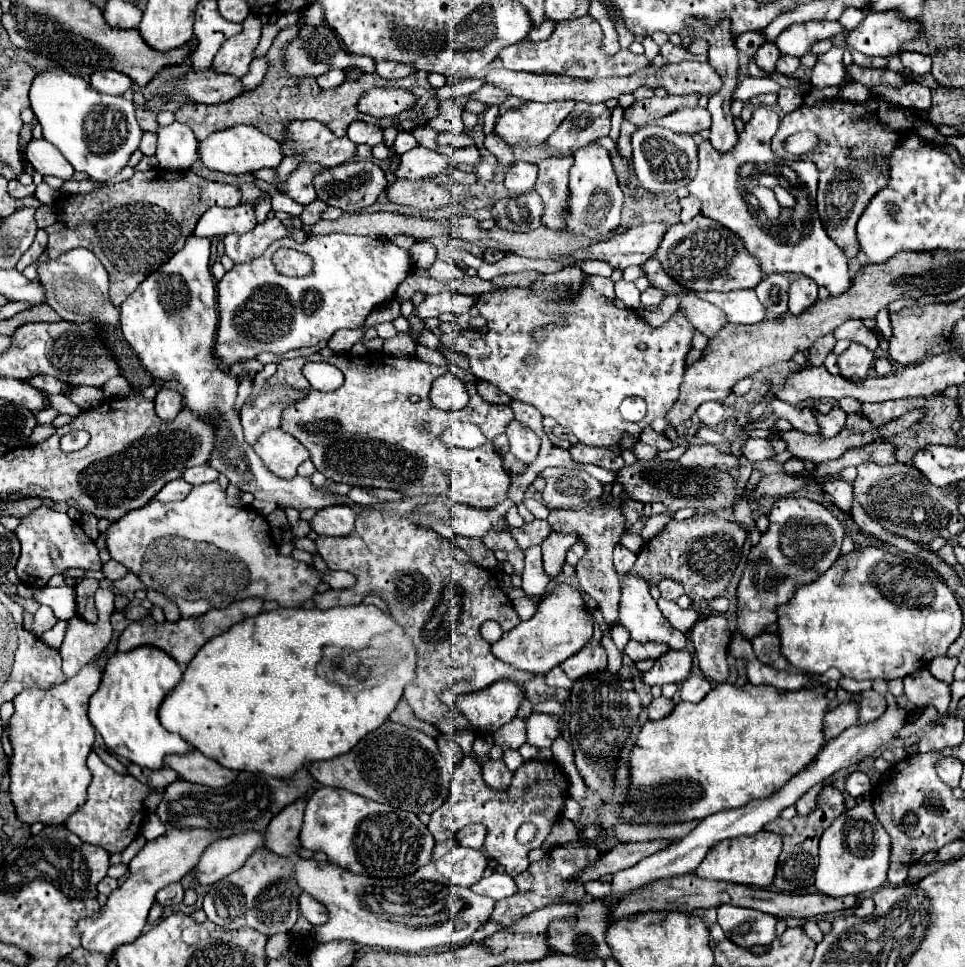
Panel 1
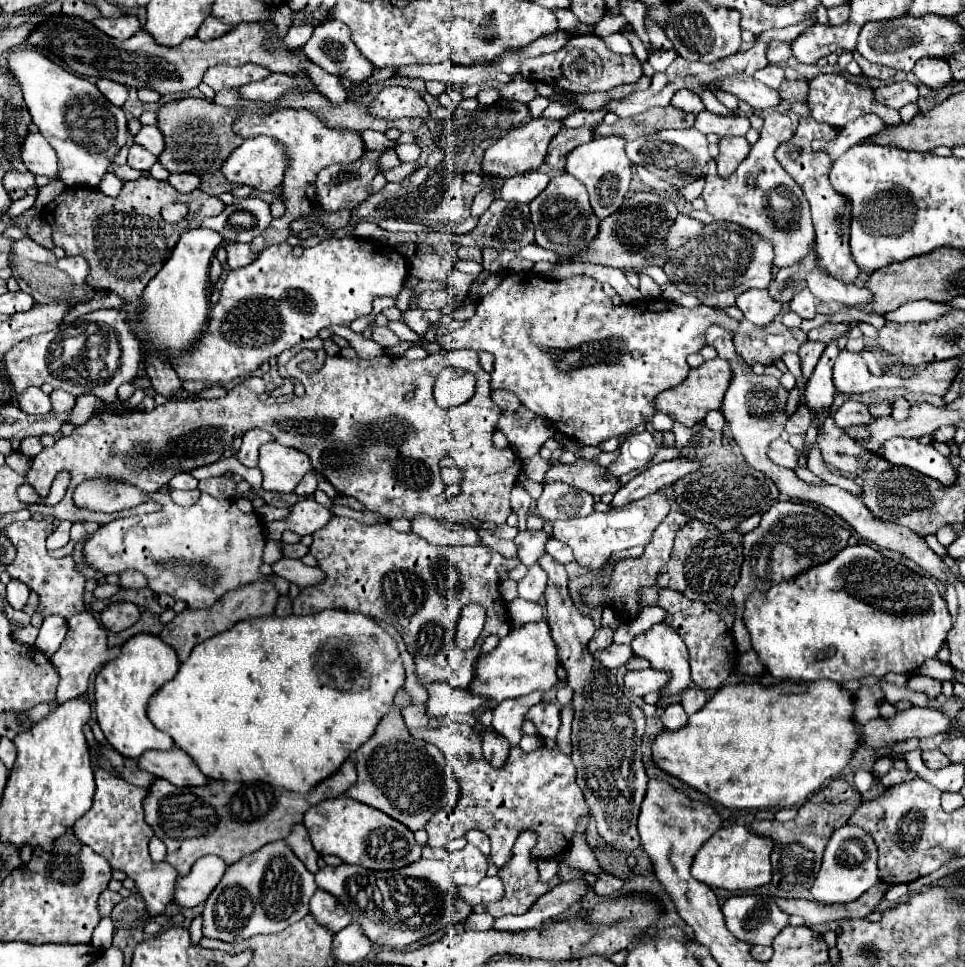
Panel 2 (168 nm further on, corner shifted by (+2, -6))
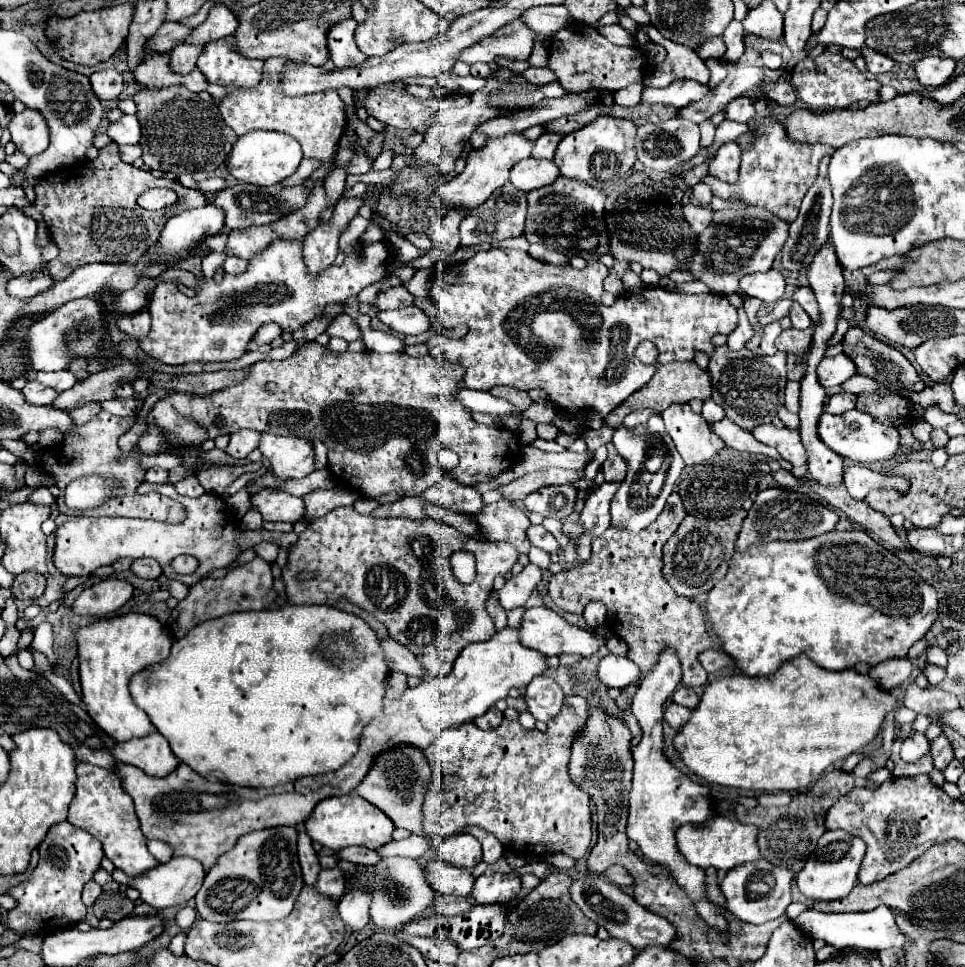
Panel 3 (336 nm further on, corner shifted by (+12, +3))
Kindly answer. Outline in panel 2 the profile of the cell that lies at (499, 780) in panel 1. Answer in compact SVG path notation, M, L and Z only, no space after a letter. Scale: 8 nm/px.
M489 730L483 734L483 756L487 758L487 762L491 762L491 766L503 768L507 762L507 754L509 754L509 742L503 736L495 736Z

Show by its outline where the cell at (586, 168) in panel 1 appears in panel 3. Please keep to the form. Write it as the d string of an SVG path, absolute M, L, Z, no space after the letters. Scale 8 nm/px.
M601 115L591 123L587 123L585 127L569 135L563 135L563 139L557 145L553 161L561 169L563 177L573 177L573 179L617 177L615 173L627 173L637 161L635 135L637 135L637 125L633 121Z

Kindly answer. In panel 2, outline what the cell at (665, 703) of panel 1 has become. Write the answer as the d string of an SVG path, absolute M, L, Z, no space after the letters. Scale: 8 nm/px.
M675 702L675 704L669 704L669 706L663 710L661 722L663 722L663 726L665 726L667 730L679 730L681 726L685 726L687 714L685 714L683 706L681 706L679 702Z

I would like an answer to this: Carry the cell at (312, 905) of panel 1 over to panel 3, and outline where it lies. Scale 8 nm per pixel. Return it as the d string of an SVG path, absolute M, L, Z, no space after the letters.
M333 867L333 869L323 869L317 883L315 883L315 889L319 893L325 893L327 897L331 899L337 899L343 895L343 889L345 889L345 877L343 877L343 871L339 867Z

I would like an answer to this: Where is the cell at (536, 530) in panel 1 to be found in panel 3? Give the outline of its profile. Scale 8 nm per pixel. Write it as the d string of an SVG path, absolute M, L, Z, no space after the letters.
M501 499L499 503L485 505L481 513L469 515L477 521L479 535L487 541L507 541L513 543L519 553L527 553L531 543L525 535L527 527L531 525L525 511L515 507L511 501Z

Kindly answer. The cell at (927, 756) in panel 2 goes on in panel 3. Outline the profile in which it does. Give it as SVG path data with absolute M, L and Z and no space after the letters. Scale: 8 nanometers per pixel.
M911 731L901 745L901 759L907 763L917 761L921 755L925 755L929 751L929 739L923 733L915 733Z

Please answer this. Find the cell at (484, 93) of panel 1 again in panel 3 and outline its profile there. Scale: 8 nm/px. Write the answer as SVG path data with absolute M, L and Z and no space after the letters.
M531 67L527 71L521 73L529 83L535 83L535 85L545 85L545 83L551 83L551 81L557 81L557 75L549 69L549 67Z

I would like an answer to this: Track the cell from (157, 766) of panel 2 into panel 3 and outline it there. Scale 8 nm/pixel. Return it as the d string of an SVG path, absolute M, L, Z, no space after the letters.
M151 731L139 739L115 743L113 757L117 757L119 763L135 765L153 777L165 777L179 765L167 739L159 731Z

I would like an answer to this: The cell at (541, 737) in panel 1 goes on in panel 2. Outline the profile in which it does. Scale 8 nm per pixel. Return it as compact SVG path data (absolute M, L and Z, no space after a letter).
M539 702L527 712L527 718L535 724L537 736L541 736L543 740L555 740L559 732L559 724L561 724L559 712L561 710L557 706L549 702Z

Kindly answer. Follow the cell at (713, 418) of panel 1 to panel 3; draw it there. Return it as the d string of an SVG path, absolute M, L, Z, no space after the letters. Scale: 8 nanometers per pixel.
M707 399L703 405L703 413L701 413L707 421L721 421L725 417L725 411L721 405L717 405L713 399Z

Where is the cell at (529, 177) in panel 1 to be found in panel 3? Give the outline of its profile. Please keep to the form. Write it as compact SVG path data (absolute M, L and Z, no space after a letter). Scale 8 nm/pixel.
M523 159L511 169L511 183L519 191L533 191L545 185L551 185L561 171L553 161L543 161L543 159Z

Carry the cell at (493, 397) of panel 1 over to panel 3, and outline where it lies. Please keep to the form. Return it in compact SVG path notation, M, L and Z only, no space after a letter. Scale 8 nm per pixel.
M493 387L491 393L495 397L501 397L501 399L507 399L513 407L517 409L529 409L529 405L533 403L531 397L525 393L525 391L519 391L519 389L513 389L513 387Z

